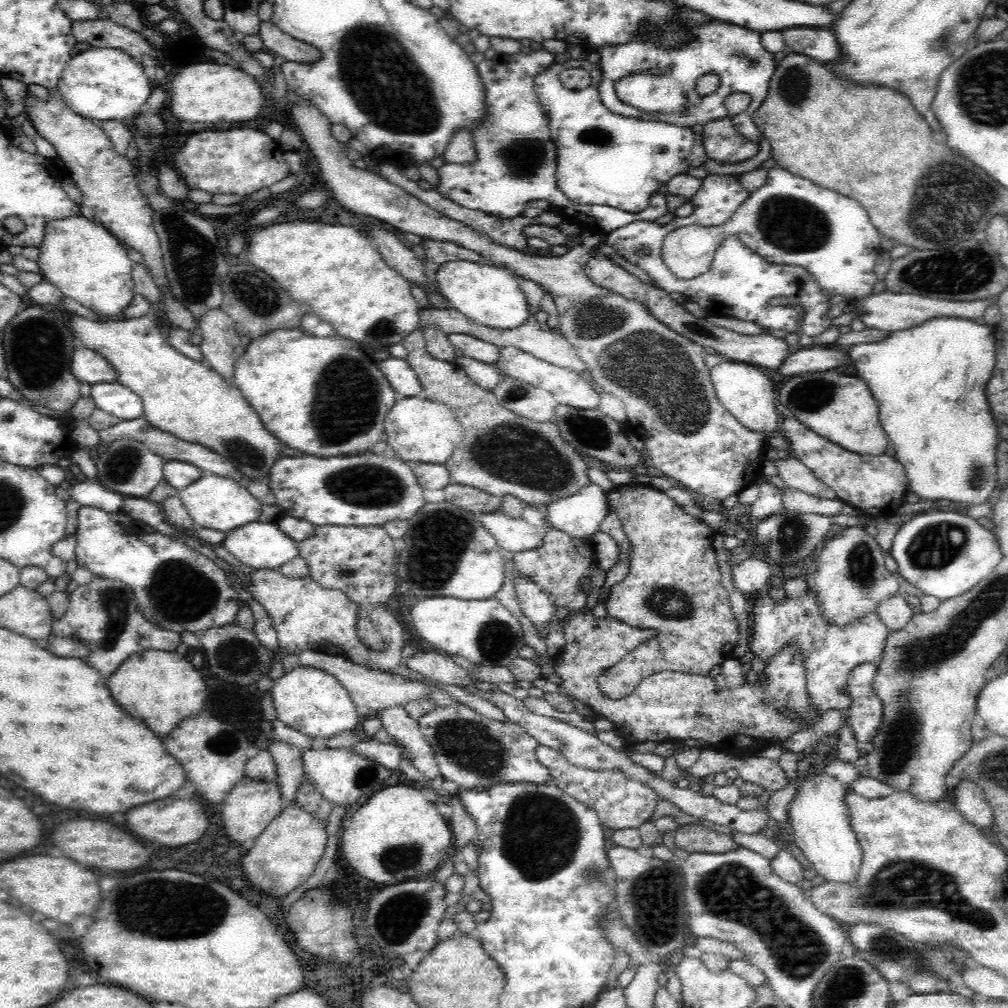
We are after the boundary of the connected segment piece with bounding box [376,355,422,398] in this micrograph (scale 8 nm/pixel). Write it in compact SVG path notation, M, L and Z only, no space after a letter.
M391 355L376 361L380 372L384 373L394 392L400 398L416 397L422 390L422 385L416 376L415 369L406 359L392 357Z

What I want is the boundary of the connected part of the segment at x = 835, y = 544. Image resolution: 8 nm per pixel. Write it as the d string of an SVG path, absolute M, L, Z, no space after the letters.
M846 527L822 544L818 568L808 576L808 588L820 588L824 600L824 616L835 625L844 625L853 618L877 610L880 601L898 595L898 580L886 568L885 555L878 541L862 527Z

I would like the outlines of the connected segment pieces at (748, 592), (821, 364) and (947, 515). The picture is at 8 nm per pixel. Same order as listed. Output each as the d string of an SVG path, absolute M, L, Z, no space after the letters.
M764 558L745 559L731 567L734 586L745 596L752 596L770 578L770 566Z
M812 345L789 354L780 368L782 376L798 376L807 372L830 371L846 364L848 354L827 346Z
M935 510L931 512L919 512L912 516L905 524L901 524L892 540L890 554L898 563L898 572L910 584L920 588L924 595L936 596L939 600L948 600L960 596L976 586L983 578L994 572L998 563L1002 560L1002 551L997 541L997 536L992 530L982 528L976 520L970 516L964 516L964 512L954 510Z

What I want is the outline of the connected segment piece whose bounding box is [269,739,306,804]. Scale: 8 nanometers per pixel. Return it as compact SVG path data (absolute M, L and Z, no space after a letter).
M275 739L270 744L269 752L276 765L275 782L279 785L284 804L294 802L297 788L306 774L302 764L303 752L296 746L290 746Z

